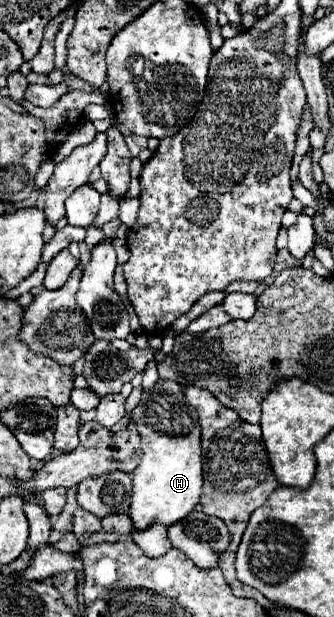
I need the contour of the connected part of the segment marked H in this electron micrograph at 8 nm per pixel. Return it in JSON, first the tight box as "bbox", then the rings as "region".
{"bbox":[129,378,202,528],"region":[[[159,378],[153,388],[143,390],[141,402],[133,410],[133,422],[137,422],[143,456],[133,470],[129,516],[135,528],[149,528],[153,522],[175,524],[195,510],[202,494],[201,426],[197,410],[187,402],[183,386]]]}

